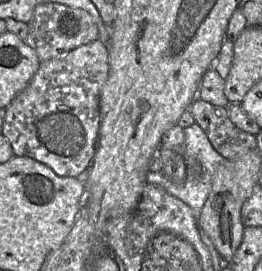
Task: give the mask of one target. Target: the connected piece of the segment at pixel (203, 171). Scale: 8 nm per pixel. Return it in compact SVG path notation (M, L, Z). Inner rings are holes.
M194 123L192 126L184 128L183 132L185 135L185 152L183 155L186 164L185 181L182 184L175 184L171 182L162 171L149 171L147 174L147 183L163 188L167 193L187 204L192 209L198 225L198 218L200 217L203 206L210 194L216 171L222 163L225 163L228 160L224 159L213 148L206 134L198 124Z

